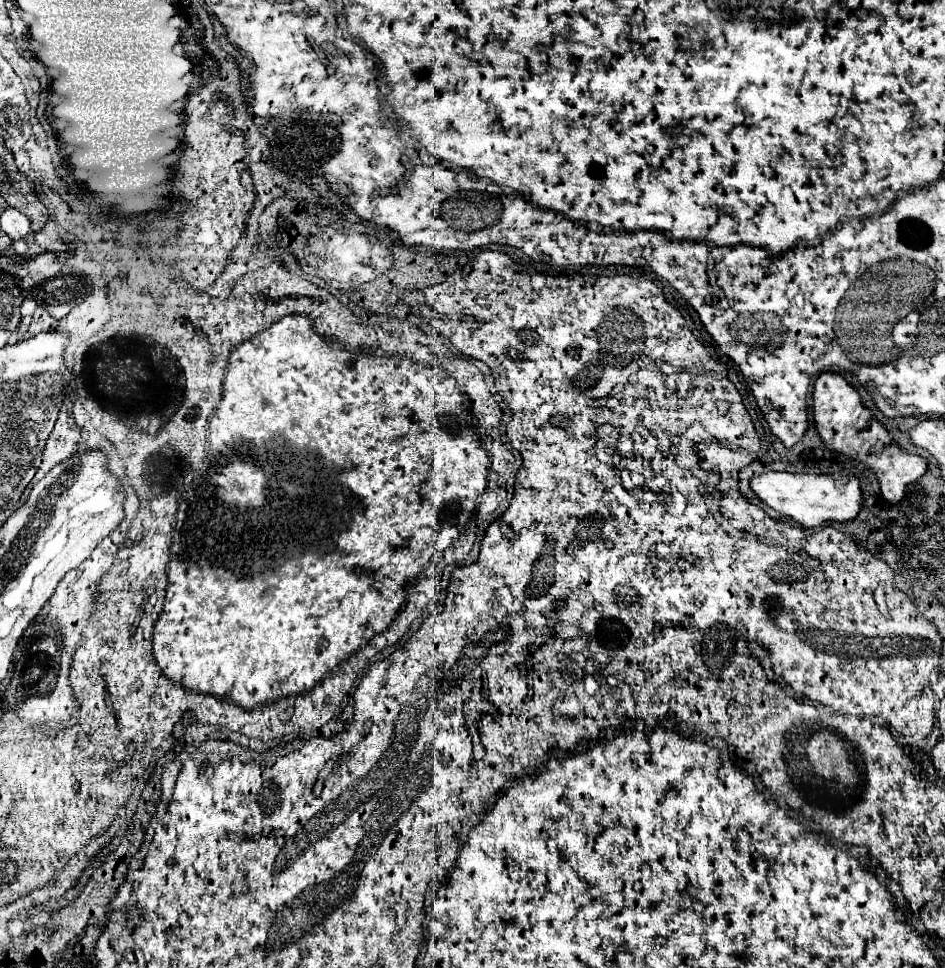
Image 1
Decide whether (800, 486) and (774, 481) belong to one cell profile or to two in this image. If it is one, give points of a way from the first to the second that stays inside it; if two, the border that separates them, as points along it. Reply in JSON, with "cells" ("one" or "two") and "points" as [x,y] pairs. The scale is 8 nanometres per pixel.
{"cells":"one","points":[[787,487]]}

